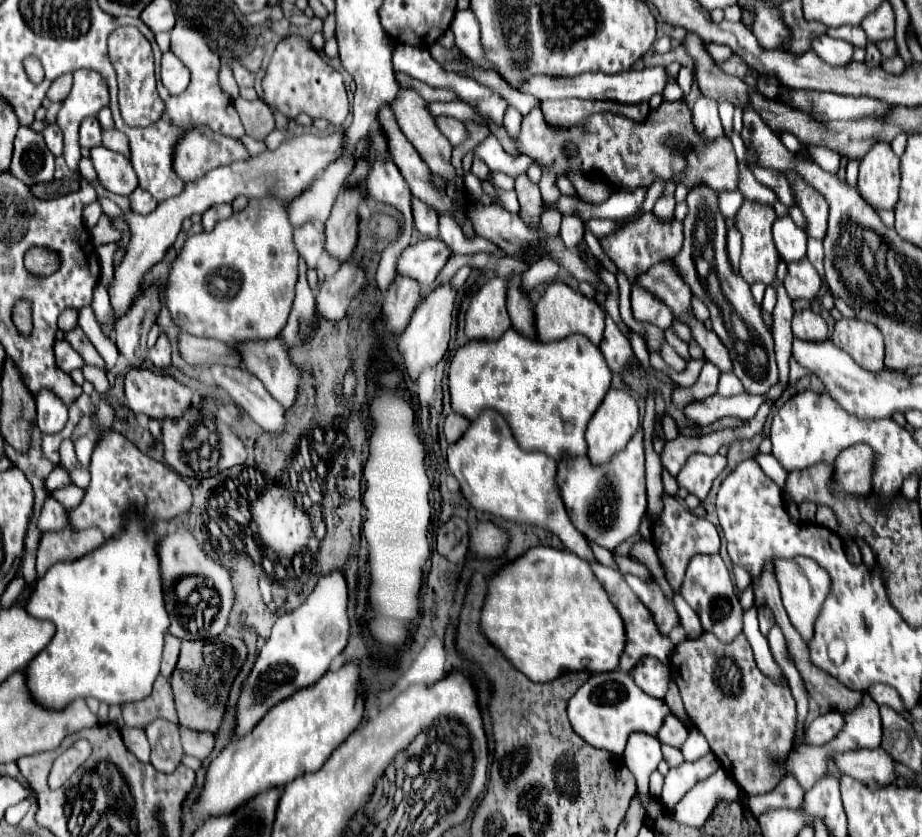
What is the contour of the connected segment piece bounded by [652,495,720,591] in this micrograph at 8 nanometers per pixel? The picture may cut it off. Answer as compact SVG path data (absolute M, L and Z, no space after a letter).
M664 495L664 511L662 511L660 523L654 525L652 539L654 539L654 547L656 547L656 553L660 557L660 563L666 567L668 583L674 591L678 591L678 587L682 585L684 571L694 555L718 553L718 549L720 549L720 537L718 537L716 527L708 519L694 517L674 497L668 497L668 495Z

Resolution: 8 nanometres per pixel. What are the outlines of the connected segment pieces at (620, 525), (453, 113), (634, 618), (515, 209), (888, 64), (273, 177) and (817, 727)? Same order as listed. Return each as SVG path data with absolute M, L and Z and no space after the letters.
M644 431L634 433L628 445L608 463L592 465L588 457L562 457L556 463L556 487L572 525L592 543L614 551L626 539L638 535L646 515L644 485Z
M454 101L454 103L430 103L428 109L430 109L430 113L432 113L434 117L438 117L438 115L448 115L448 117L454 117L454 119L460 119L460 121L474 119L474 121L478 121L478 123L484 123L484 119L482 119L478 113L474 113L474 109L468 107L468 105L462 103L462 101Z
M592 563L590 567L594 569L594 575L602 581L602 585L604 585L604 589L606 589L610 601L614 603L614 607L618 609L618 613L620 613L620 617L624 619L624 625L626 625L628 645L626 645L626 651L622 653L620 669L622 669L624 673L632 673L634 667L636 667L644 657L654 657L654 659L658 659L660 663L668 665L668 663L670 663L670 653L672 653L674 645L670 643L668 637L658 635L654 623L650 623L650 613L646 611L646 607L642 605L642 601L640 601L640 599L630 591L630 587L628 587L628 583L624 581L624 577L622 577L620 573L616 573L614 569L604 567L602 563Z
M496 188L498 199L501 205L508 211L512 213L518 213L520 210L520 205L516 199L515 191L504 191L502 189Z
M900 57L886 60L881 67L886 73L892 73L892 75L902 75L902 73L904 73L904 61L900 59Z
M332 133L326 137L318 137L318 135L292 137L292 139L286 139L276 151L264 151L256 157L246 159L246 161L236 161L232 165L218 167L218 169L210 171L208 175L204 175L202 179L186 183L186 187L180 195L162 201L148 215L140 215L134 211L122 211L110 199L100 199L102 211L112 217L122 217L130 229L130 243L126 247L126 255L122 259L122 263L118 267L114 267L114 277L108 287L110 305L114 311L112 313L114 321L118 321L134 305L134 301L142 295L142 283L144 283L146 273L156 263L160 263L164 259L168 249L174 245L174 241L180 233L182 221L186 217L190 217L194 213L202 215L206 209L216 207L220 203L232 203L238 195L244 195L248 199L278 195L278 199L292 201L300 193L304 193L312 185L312 181L324 173L324 169L330 163L340 159L344 155L344 151L346 151L346 141L344 141L342 133Z
M828 711L818 717L810 729L804 731L804 739L808 745L826 745L830 743L844 727L844 715L840 711Z

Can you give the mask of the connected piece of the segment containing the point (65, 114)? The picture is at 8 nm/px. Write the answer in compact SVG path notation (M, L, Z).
M76 71L74 85L68 97L62 101L62 107L56 115L56 125L64 135L63 157L67 166L78 173L80 143L78 127L86 115L96 115L102 107L108 105L106 81L96 71Z

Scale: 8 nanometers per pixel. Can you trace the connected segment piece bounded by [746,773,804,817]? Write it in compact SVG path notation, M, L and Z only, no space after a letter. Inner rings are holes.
M786 775L780 785L770 791L770 795L754 795L754 797L746 797L746 805L748 809L758 817L760 811L764 809L776 809L776 807L788 807L788 809L800 809L804 805L804 791L798 785L794 775Z

